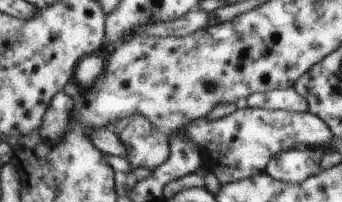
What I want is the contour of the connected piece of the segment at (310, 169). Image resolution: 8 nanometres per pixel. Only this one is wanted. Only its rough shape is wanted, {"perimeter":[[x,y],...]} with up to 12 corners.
{"perimeter":[[307,148],[277,154],[264,170],[299,184],[321,171],[320,154]]}

